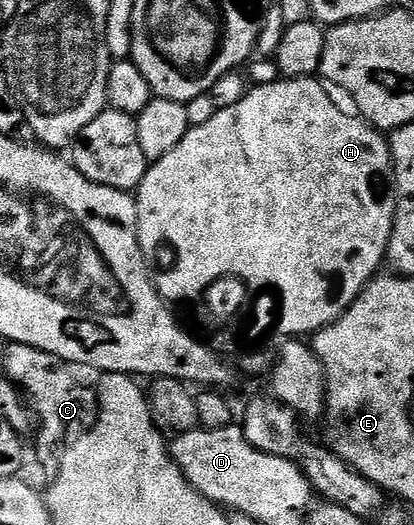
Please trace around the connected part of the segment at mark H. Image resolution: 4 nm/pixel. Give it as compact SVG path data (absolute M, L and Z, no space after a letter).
M312 76L284 78L264 85L253 85L236 104L225 110L217 110L207 124L191 127L182 144L174 148L174 152L166 152L162 160L149 165L134 194L136 231L144 262L148 265L148 273L152 275L152 282L161 298L167 300L184 298L184 294L196 294L196 290L200 290L204 282L212 282L216 274L228 274L228 270L232 270L235 274L244 274L244 278L248 278L248 282L253 282L255 286L260 286L260 282L276 282L276 286L284 290L284 330L289 330L293 336L312 336L322 327L337 322L365 286L377 277L381 269L379 266L383 267L386 262L396 211L388 140L375 126L368 125L355 113L343 114L339 104L324 91L325 83L320 80L315 82L316 80Z

